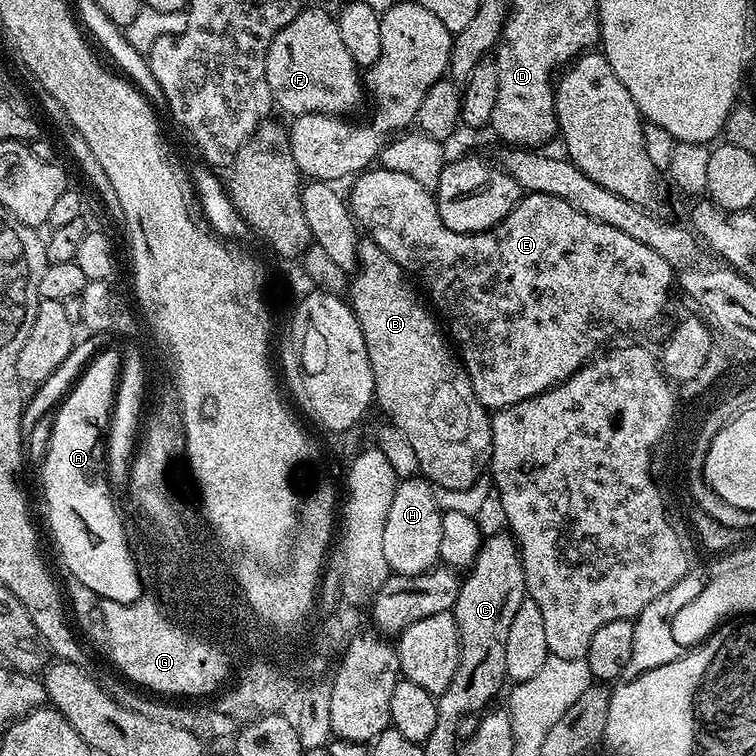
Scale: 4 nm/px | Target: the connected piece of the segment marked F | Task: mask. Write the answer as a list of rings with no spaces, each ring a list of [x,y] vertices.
[[[305,7],[304,11],[290,22],[290,26],[282,26],[274,34],[266,54],[266,82],[270,82],[272,103],[277,109],[289,112],[289,117],[295,118],[306,114],[326,114],[327,116],[344,116],[360,104],[360,99],[366,96],[366,88],[362,83],[361,69],[350,58],[350,50],[342,43],[338,31],[338,22],[330,11],[323,12],[320,8]]]

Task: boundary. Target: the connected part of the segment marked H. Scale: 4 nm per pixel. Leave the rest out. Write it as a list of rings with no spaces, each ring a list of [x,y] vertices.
[[[417,474],[401,479],[392,496],[384,524],[383,551],[391,573],[413,576],[428,572],[440,560],[443,513],[433,485]]]

